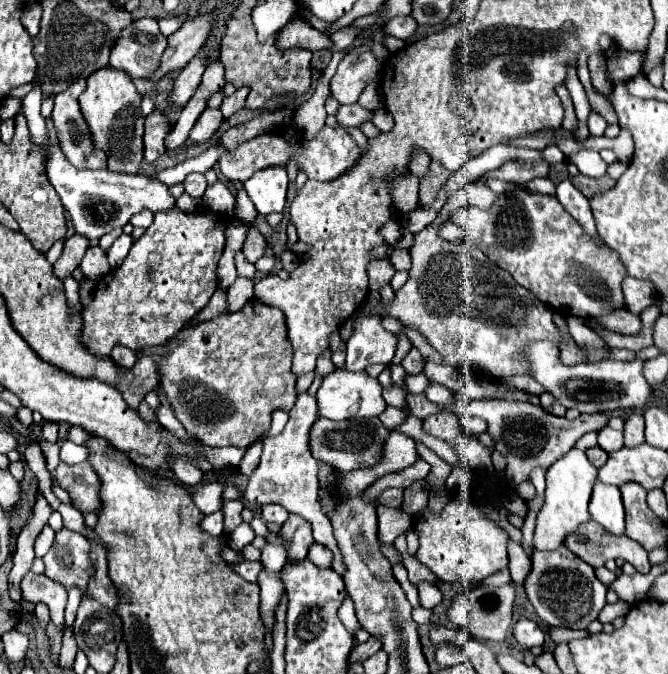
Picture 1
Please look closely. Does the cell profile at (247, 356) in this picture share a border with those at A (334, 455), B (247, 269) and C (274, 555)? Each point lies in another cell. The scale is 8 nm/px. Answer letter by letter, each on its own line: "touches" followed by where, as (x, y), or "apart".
A: apart
B: apart
C: apart

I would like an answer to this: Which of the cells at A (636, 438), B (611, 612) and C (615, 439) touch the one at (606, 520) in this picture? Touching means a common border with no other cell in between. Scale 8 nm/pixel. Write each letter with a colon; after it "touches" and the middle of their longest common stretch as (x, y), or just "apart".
A: apart
B: apart
C: apart

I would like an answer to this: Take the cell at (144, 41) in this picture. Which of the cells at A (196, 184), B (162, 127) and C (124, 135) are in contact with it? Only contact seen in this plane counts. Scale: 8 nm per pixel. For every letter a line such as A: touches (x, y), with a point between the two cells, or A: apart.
A: apart
B: apart
C: touches (120, 69)

